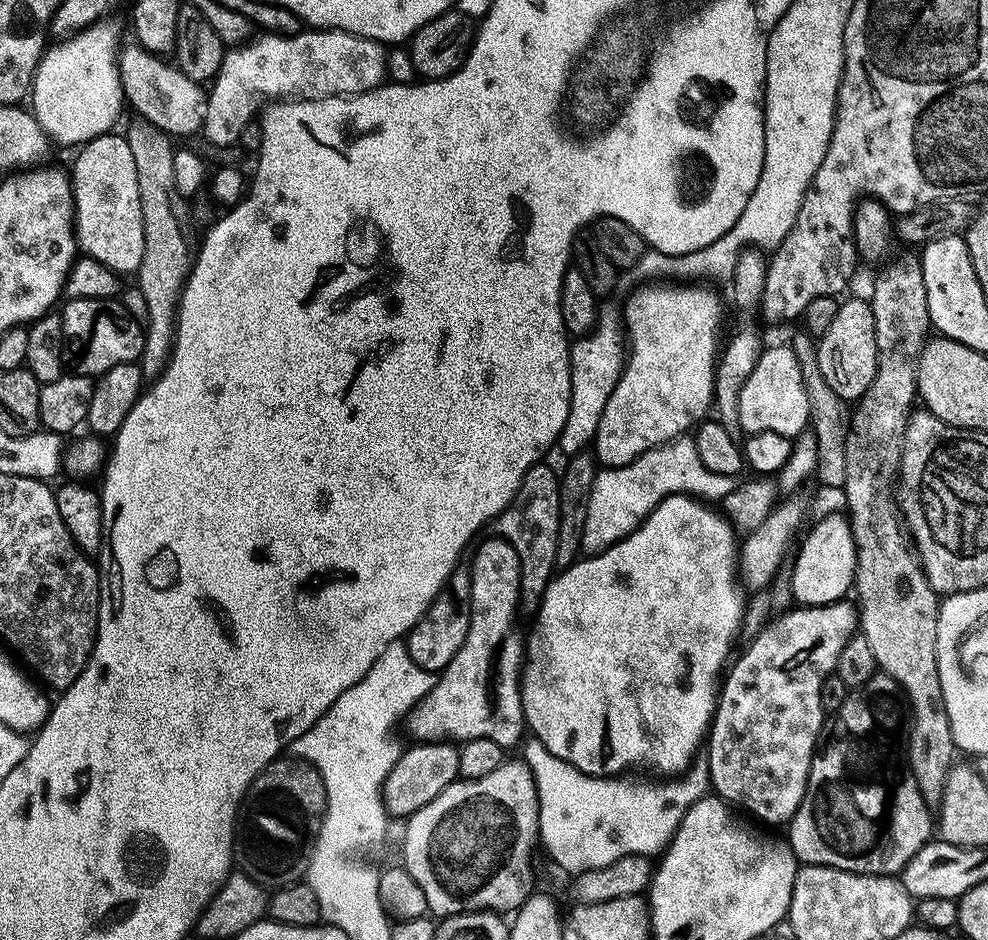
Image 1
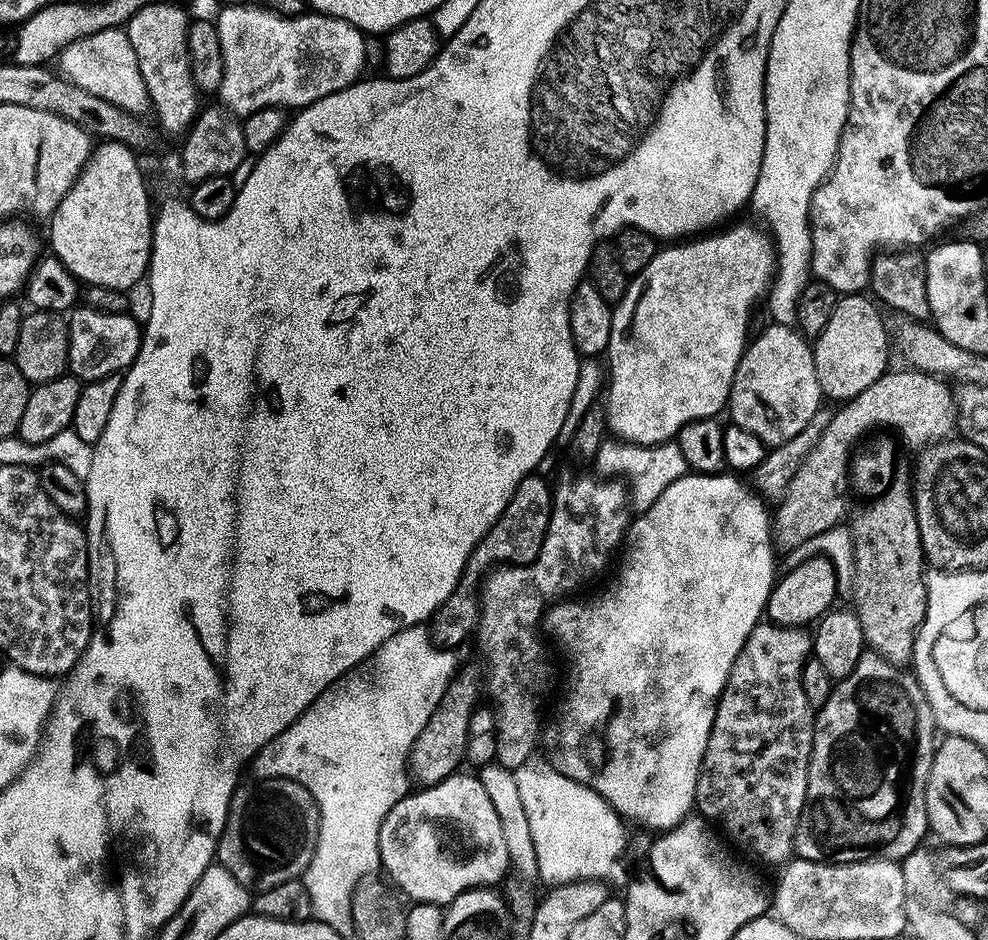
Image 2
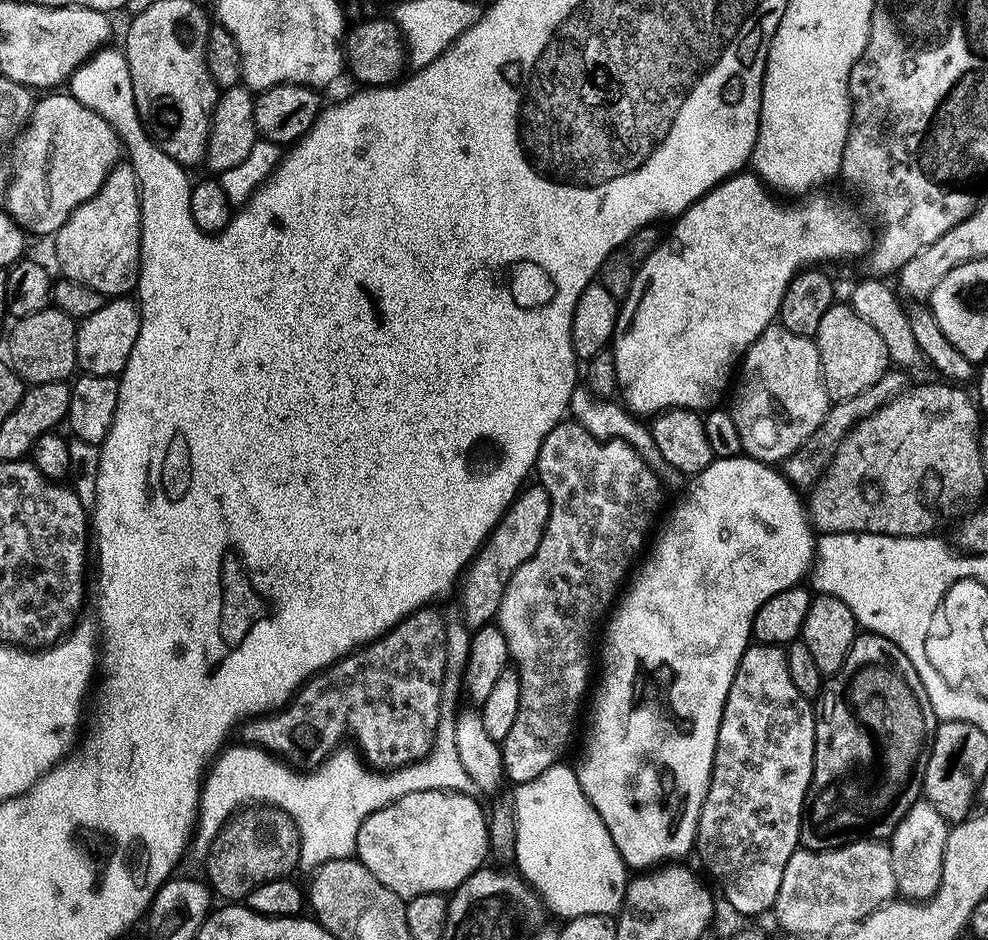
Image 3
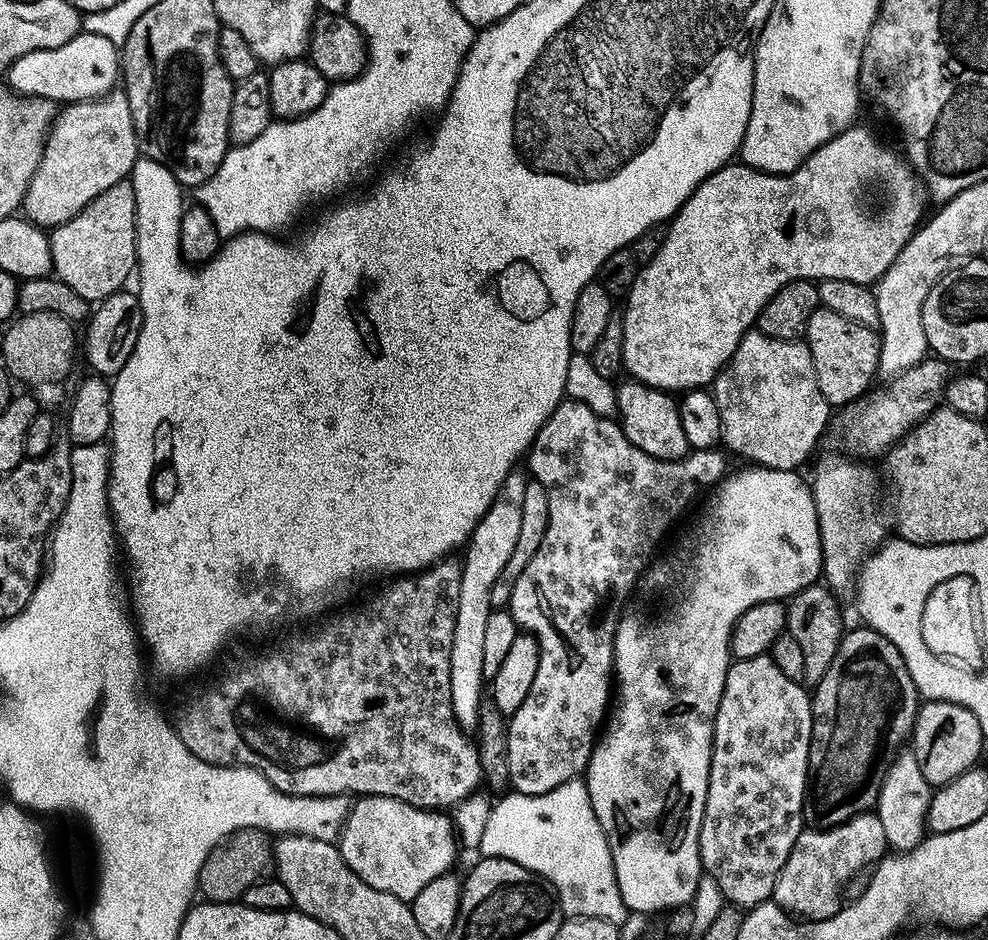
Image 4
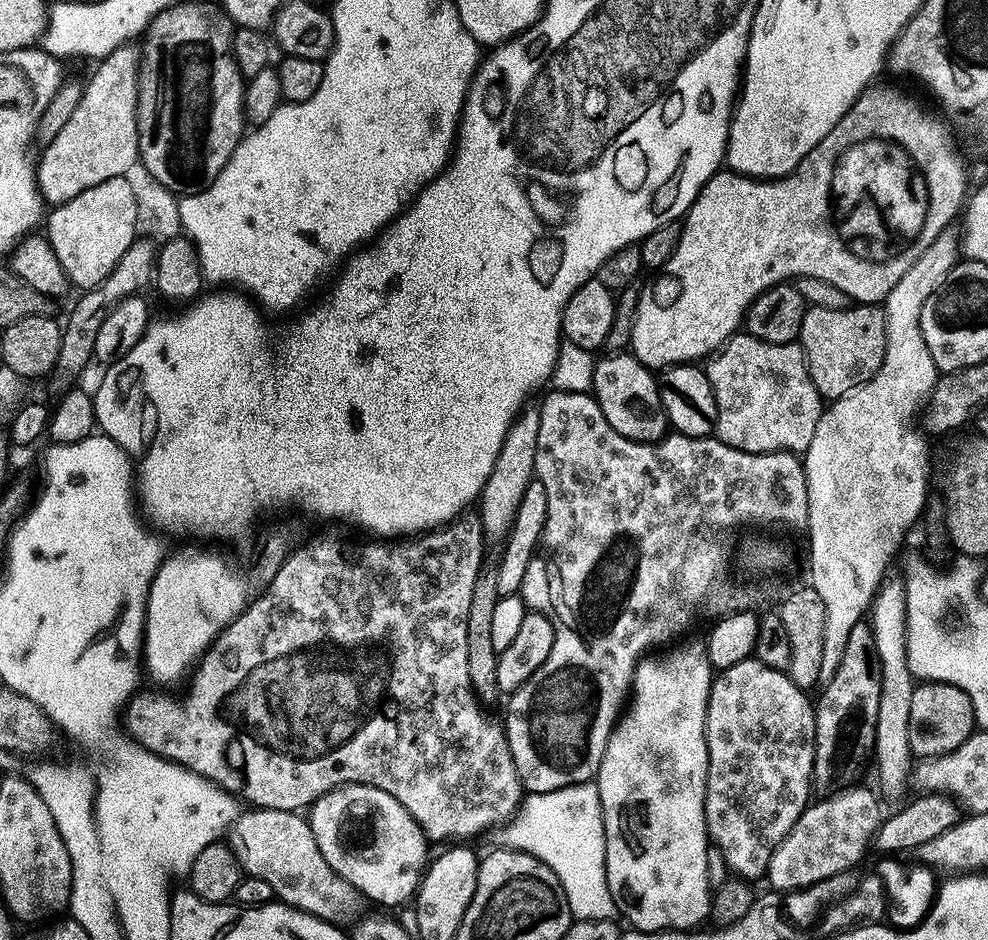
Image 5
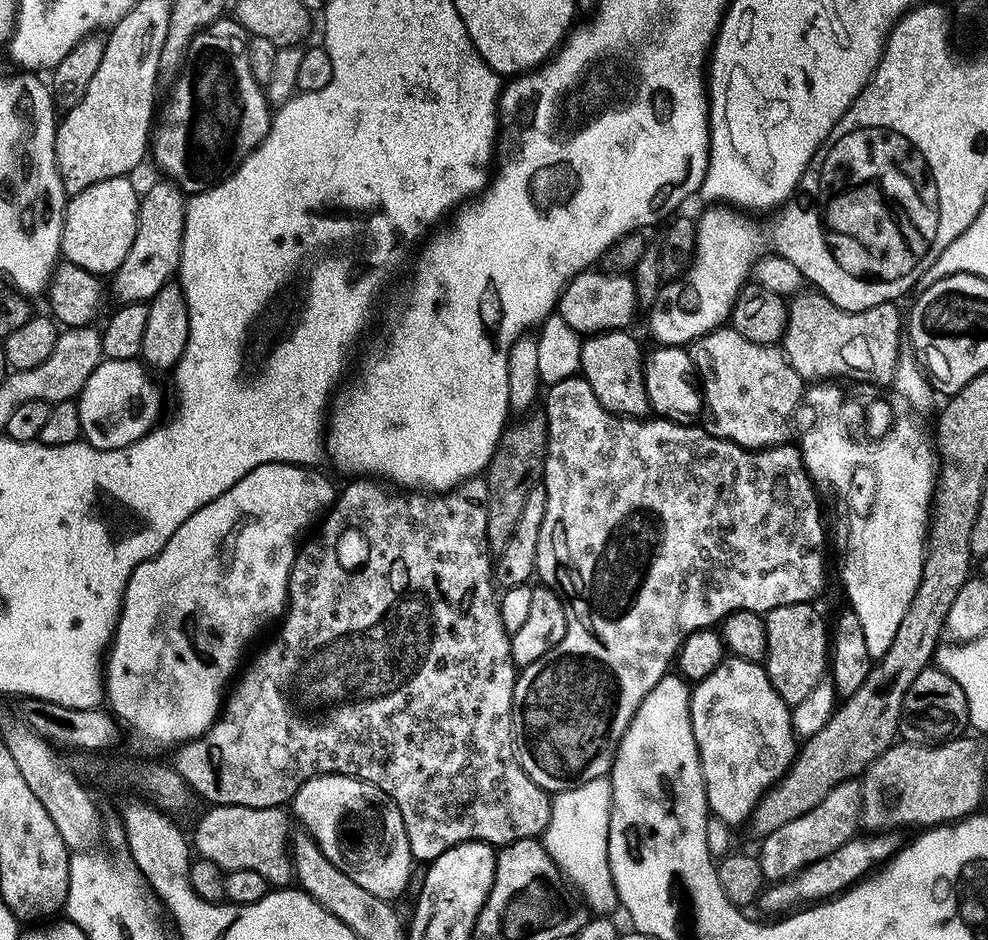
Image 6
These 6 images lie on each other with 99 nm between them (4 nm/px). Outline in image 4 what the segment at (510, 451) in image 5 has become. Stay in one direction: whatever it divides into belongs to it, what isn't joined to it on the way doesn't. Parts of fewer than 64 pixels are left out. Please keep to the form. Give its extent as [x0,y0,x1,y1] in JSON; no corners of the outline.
[450,470,528,732]

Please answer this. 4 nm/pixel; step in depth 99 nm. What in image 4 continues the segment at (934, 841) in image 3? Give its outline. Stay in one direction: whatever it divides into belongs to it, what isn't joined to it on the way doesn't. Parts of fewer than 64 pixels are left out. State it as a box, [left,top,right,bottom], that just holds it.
[874,751,934,853]

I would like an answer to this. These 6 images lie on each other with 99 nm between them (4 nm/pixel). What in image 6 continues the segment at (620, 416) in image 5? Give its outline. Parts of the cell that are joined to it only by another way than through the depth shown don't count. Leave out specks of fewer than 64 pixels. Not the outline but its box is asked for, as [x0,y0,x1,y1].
[581,331,649,418]

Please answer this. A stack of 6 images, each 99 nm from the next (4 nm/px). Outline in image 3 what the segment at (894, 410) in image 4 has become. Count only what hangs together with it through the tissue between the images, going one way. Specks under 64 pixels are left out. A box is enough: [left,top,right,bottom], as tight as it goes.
[782,370,906,490]

